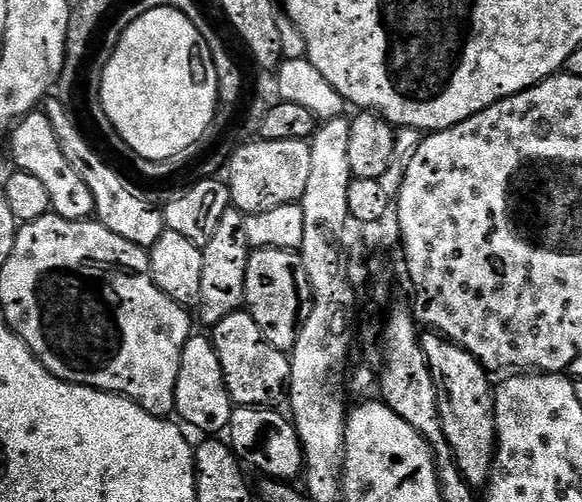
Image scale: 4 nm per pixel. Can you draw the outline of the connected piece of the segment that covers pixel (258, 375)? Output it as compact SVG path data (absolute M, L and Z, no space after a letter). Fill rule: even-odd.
M245 309L229 313L225 321L214 324L209 338L217 349L217 361L221 361L221 373L229 389L232 404L240 407L275 407L288 398L291 379L291 361L284 352L273 349L261 333L261 325Z

